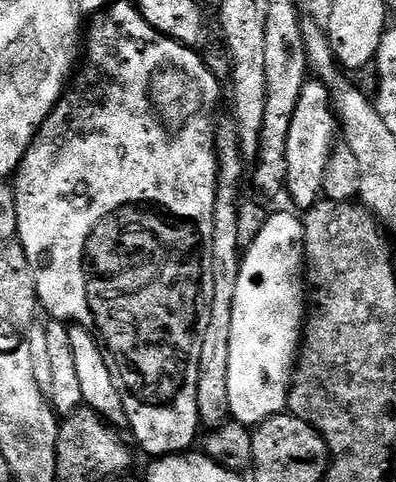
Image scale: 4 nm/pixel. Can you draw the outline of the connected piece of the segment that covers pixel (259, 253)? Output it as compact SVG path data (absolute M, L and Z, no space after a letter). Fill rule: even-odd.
M287 211L268 214L265 229L257 233L257 241L242 252L237 297L233 297L233 329L229 333L229 409L234 422L254 429L266 419L288 410L287 395L291 391L291 377L299 357L308 311L305 302L302 218Z

